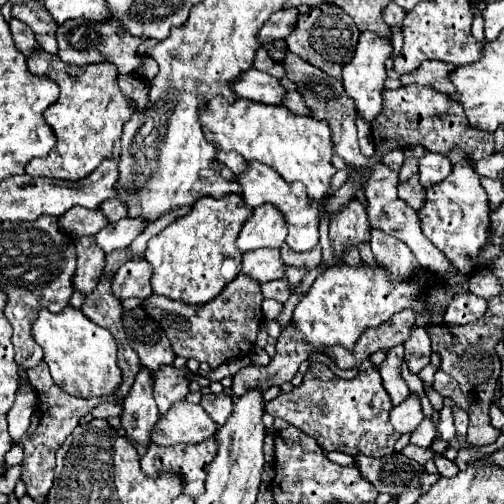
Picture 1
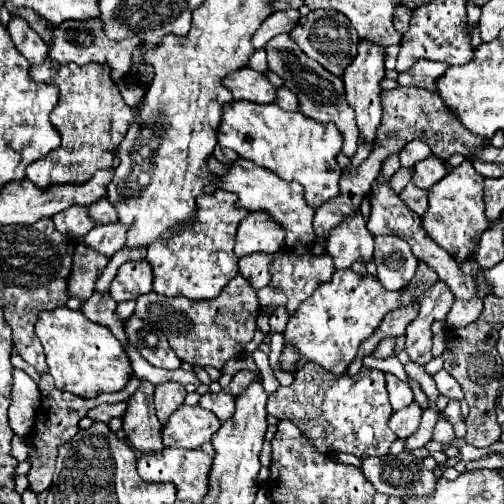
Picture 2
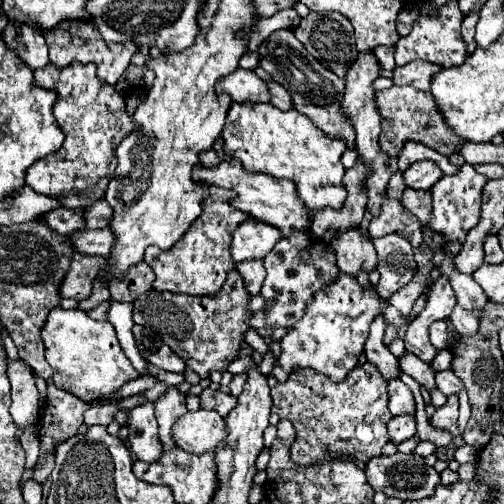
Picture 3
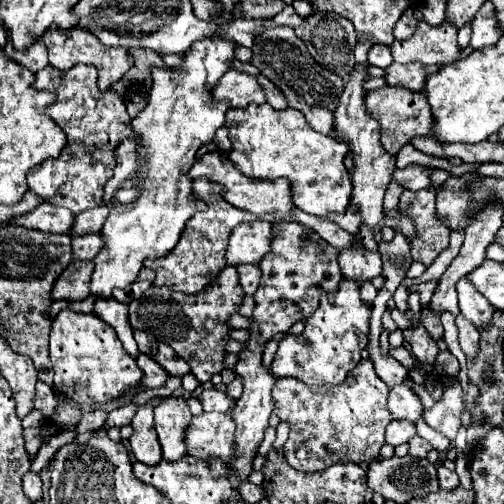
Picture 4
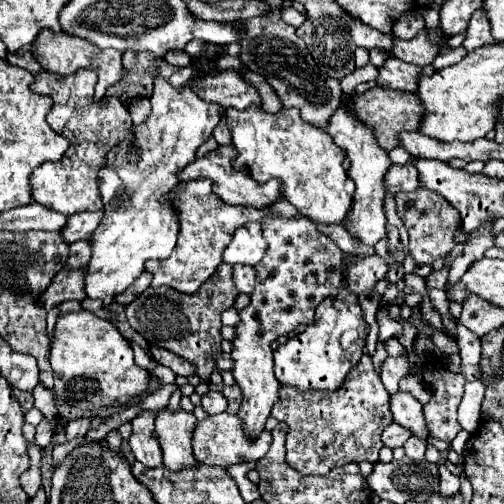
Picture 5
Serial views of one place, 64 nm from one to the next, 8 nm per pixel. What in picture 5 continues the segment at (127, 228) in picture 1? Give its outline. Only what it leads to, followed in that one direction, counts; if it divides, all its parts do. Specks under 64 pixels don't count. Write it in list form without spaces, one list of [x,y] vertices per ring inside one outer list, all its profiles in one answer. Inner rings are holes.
[[[78,240],[70,244],[70,258],[68,258],[68,266],[70,268],[80,268],[84,264],[88,264],[88,256],[90,256],[92,248],[88,244],[88,240]]]

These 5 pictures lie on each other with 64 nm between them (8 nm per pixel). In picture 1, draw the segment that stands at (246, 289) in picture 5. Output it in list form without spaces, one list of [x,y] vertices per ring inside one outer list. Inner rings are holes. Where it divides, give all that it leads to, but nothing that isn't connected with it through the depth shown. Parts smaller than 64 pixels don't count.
[[[260,248],[244,254],[242,272],[258,280],[260,284],[284,278],[284,262],[280,258],[280,250],[276,248]]]

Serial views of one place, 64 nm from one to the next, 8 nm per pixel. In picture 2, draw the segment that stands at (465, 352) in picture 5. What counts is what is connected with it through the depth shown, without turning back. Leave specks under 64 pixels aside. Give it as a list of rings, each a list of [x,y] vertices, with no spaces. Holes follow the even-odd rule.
[[[454,300],[448,316],[446,316],[446,324],[450,328],[460,328],[466,326],[470,322],[474,322],[480,312],[482,312],[484,304],[482,300]]]

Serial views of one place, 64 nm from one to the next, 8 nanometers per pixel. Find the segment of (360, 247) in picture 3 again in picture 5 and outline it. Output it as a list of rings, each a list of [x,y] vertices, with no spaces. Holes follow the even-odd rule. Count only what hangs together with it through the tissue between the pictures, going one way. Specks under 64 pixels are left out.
[[[376,254],[366,256],[366,258],[356,256],[344,264],[344,270],[346,270],[346,282],[352,292],[370,294],[374,292],[374,284],[386,278],[388,264],[384,262],[384,258]]]

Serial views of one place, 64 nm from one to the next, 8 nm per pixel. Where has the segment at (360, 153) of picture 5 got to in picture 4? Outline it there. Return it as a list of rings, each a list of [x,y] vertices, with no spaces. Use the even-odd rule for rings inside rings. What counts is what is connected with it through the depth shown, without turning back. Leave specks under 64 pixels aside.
[[[368,62],[356,64],[352,70],[352,76],[346,82],[344,94],[340,98],[340,104],[336,108],[336,132],[346,136],[346,142],[350,146],[350,152],[354,154],[354,170],[352,170],[352,206],[360,208],[362,212],[362,222],[376,232],[378,222],[384,218],[384,208],[382,208],[382,198],[384,192],[392,180],[392,172],[396,170],[396,158],[388,154],[382,144],[380,144],[380,124],[374,116],[368,116],[368,110],[364,108],[364,96],[366,90],[362,84],[368,80]]]

